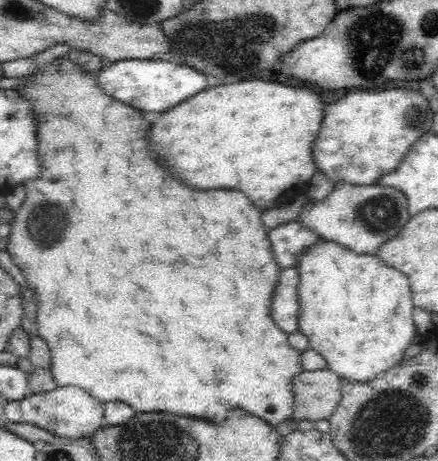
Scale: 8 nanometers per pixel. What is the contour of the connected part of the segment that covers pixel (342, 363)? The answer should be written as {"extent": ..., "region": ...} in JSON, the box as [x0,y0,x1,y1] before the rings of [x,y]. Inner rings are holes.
{"extent":[295,241,416,383],"region":[[[324,241],[324,243],[309,247],[301,255],[299,264],[295,266],[300,273],[300,283],[298,286],[298,296],[300,301],[300,326],[298,331],[306,335],[309,339],[310,348],[319,353],[327,363],[327,368],[334,373],[348,379],[350,382],[369,383],[379,375],[384,374],[385,371],[392,370],[404,361],[403,352],[415,341],[416,327],[413,323],[412,312],[414,304],[412,301],[412,292],[410,291],[410,281],[406,279],[401,272],[386,267],[374,255],[358,255],[349,249],[342,247],[334,242]]]}

